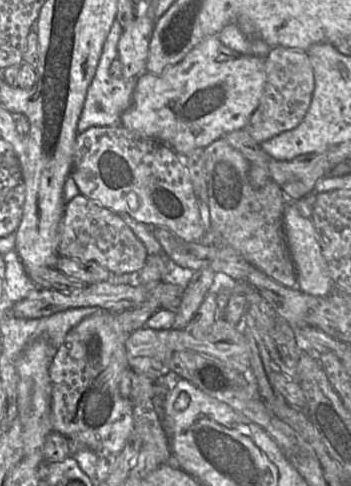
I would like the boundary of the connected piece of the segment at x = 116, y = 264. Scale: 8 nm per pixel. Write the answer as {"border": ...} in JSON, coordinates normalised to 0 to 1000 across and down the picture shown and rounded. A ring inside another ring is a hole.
{"border":[[[222,399],[185,418],[168,463],[168,527],[231,539],[271,539],[316,566],[396,560],[422,531],[410,502],[353,459],[342,442],[279,416]]]}

